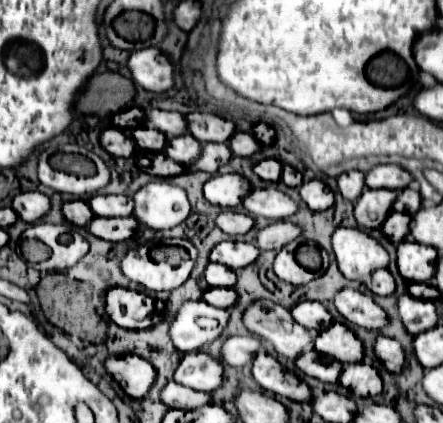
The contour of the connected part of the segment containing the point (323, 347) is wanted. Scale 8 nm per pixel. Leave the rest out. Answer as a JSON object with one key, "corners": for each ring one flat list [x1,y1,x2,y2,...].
{"corners":[[334,322,330,328,326,328,314,338,314,348,320,354,336,358,342,364,362,362,364,358,362,340,346,324,338,324,338,322]]}

